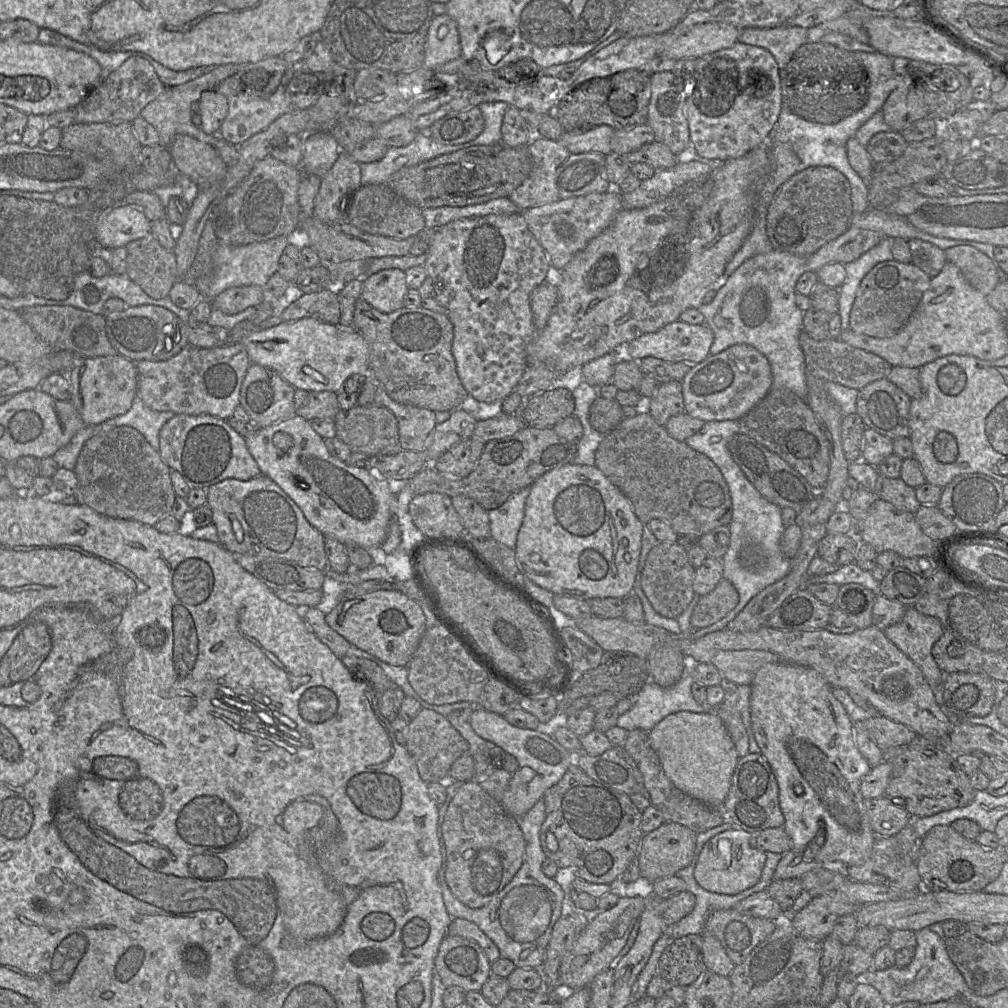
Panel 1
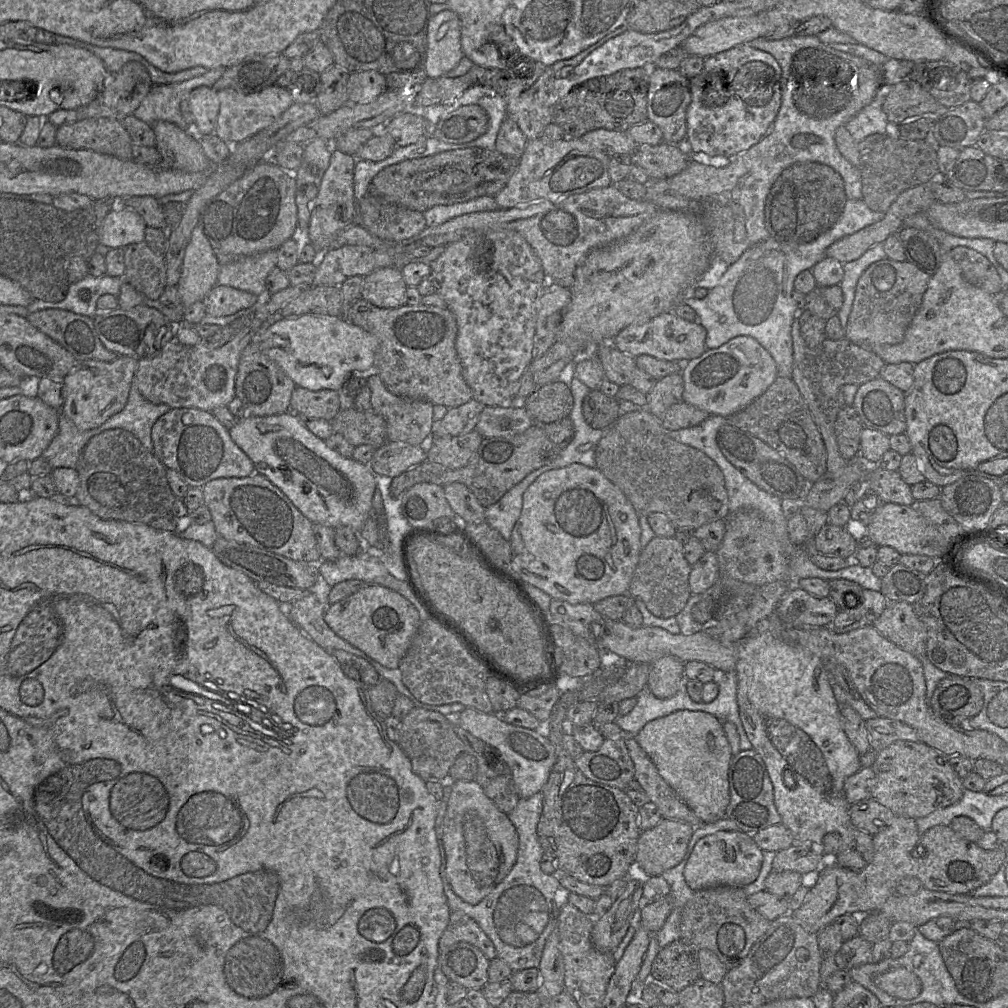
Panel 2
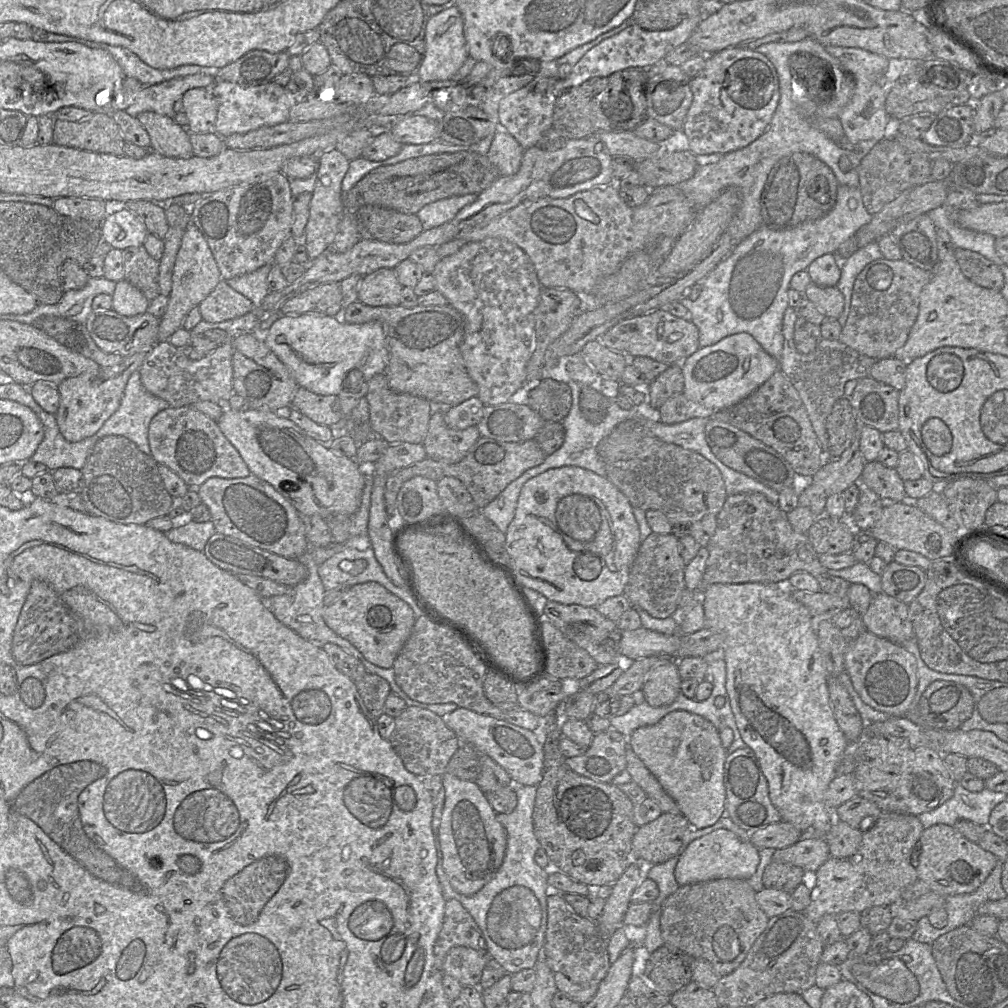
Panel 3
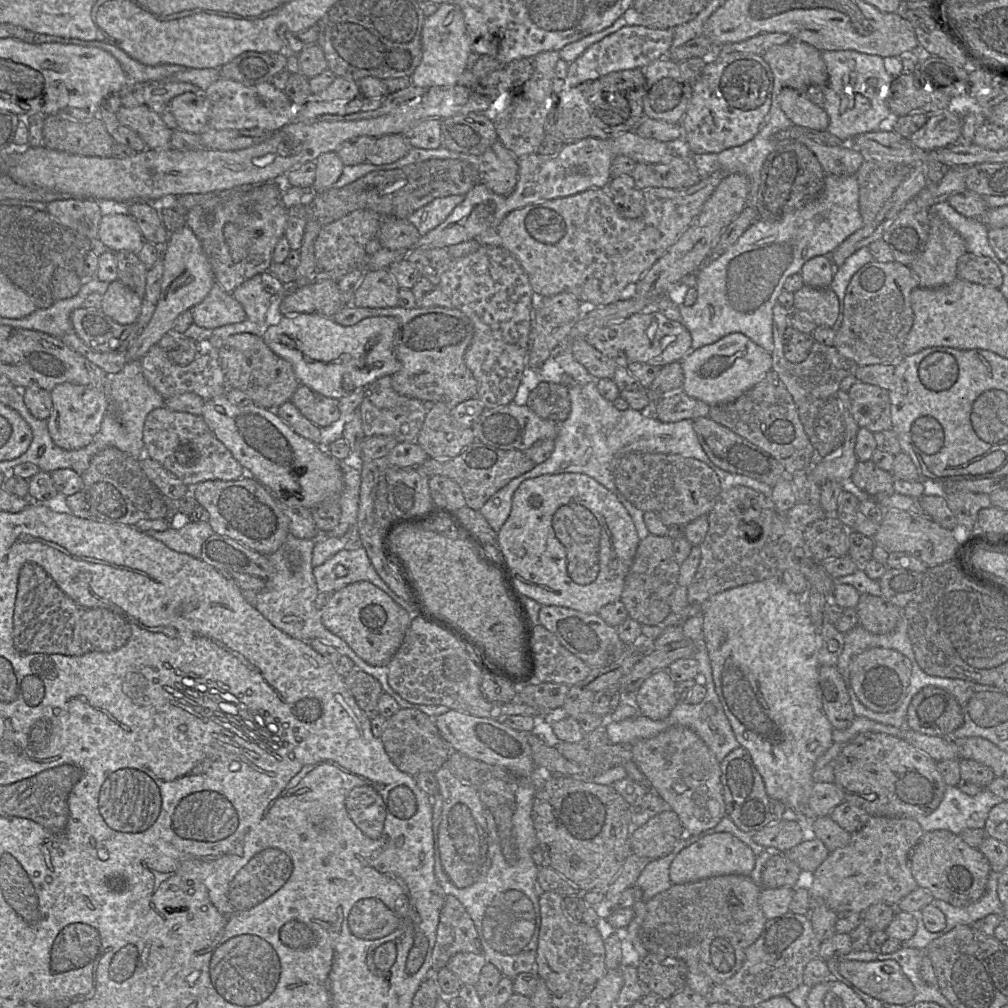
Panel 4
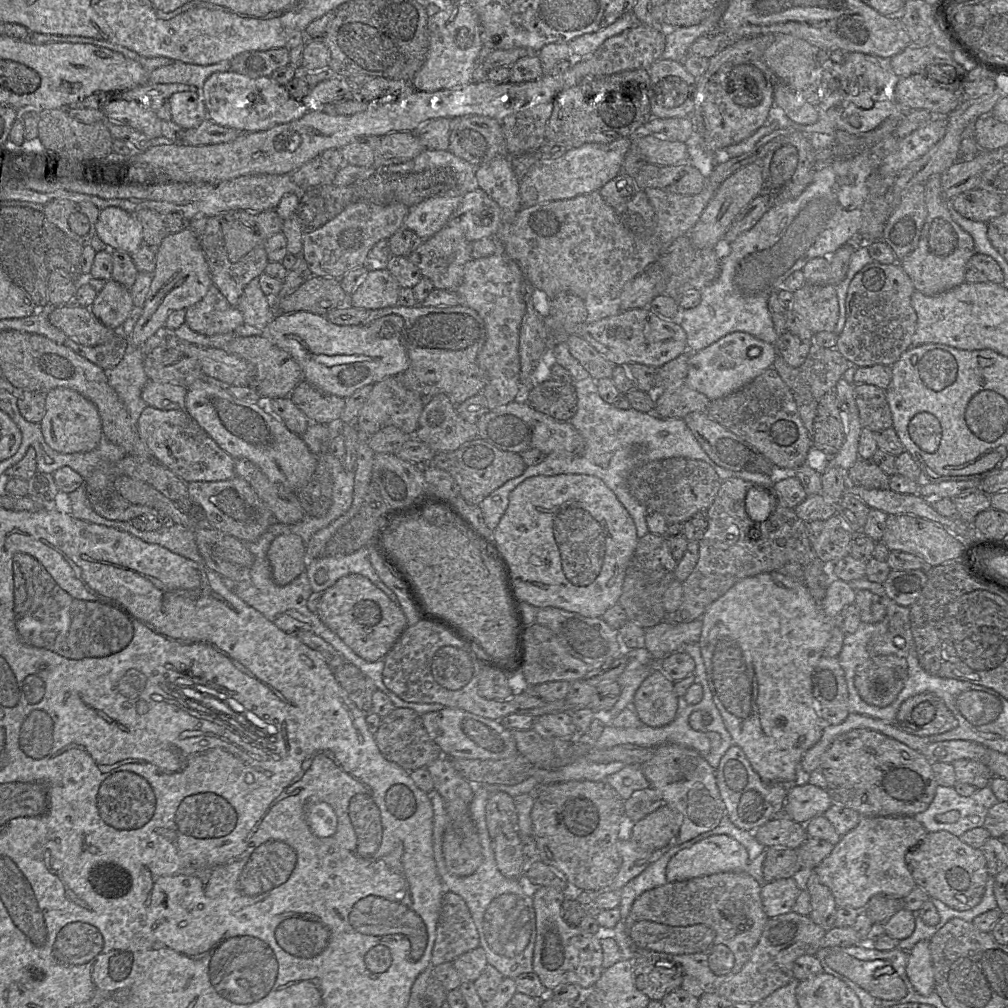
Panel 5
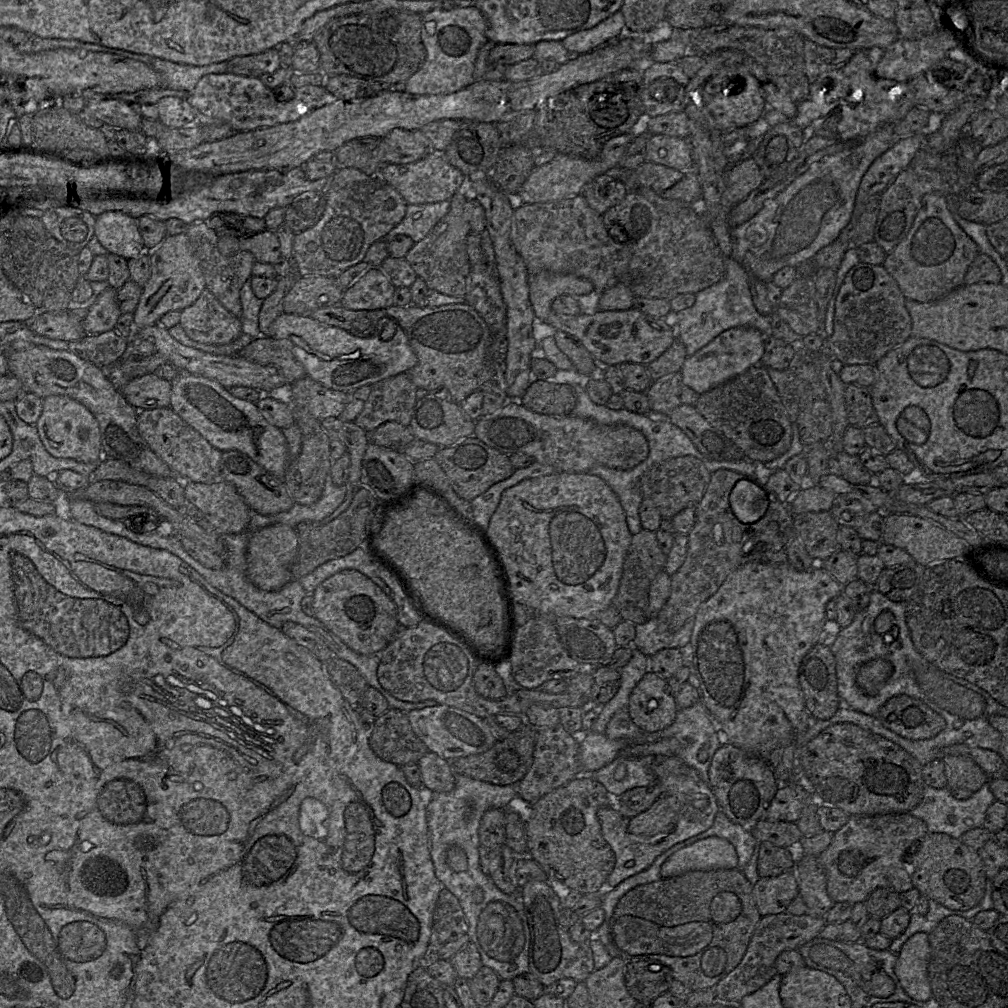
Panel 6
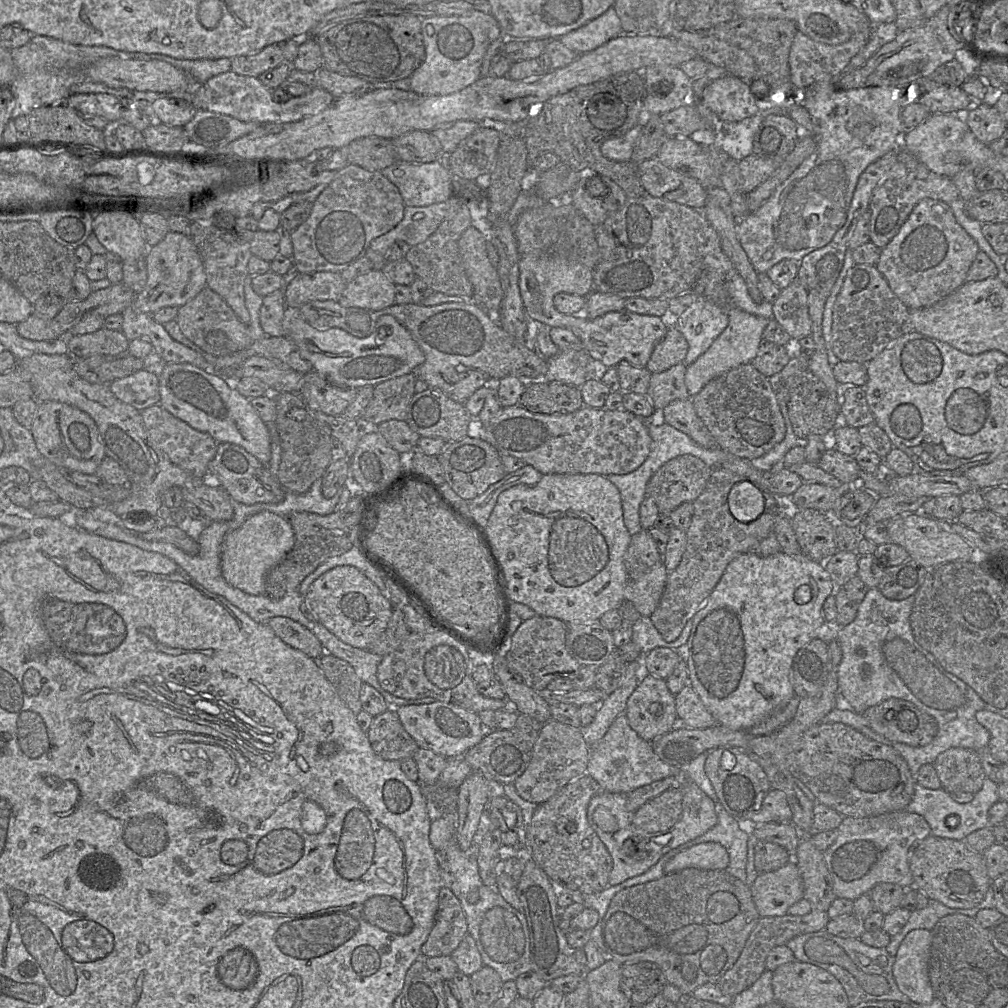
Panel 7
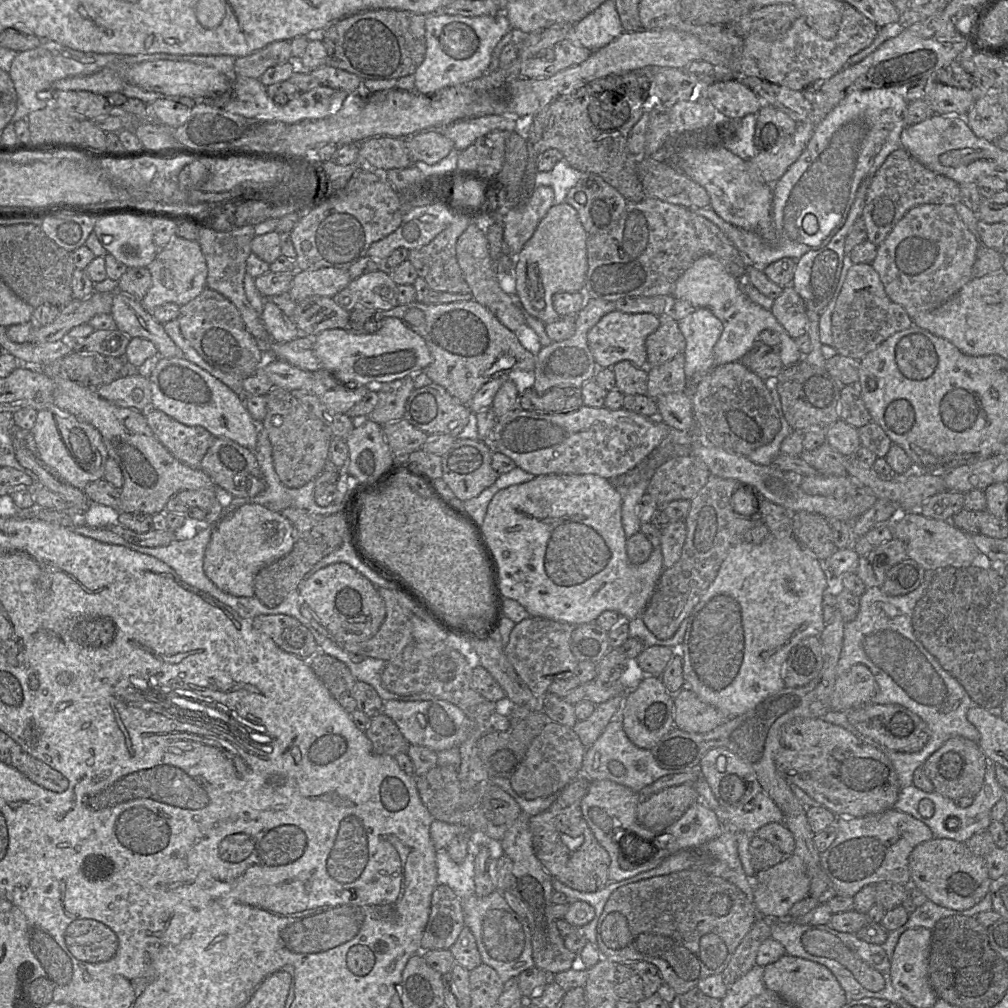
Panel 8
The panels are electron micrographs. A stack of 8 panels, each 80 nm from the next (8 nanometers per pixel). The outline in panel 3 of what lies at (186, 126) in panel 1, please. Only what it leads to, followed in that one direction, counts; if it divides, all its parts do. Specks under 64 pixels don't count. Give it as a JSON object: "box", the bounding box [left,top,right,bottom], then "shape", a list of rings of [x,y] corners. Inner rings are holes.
{"box":[125,74,214,119],"shape":[[[191,74],[144,86],[125,111],[133,117],[144,111],[154,111],[173,119],[174,105],[187,90],[210,88],[213,84],[214,75]]]}

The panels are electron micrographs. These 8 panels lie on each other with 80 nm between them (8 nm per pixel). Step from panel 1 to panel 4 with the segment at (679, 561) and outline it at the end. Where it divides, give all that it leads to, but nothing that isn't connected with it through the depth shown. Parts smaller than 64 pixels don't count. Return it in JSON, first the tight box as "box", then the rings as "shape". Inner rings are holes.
{"box":[619,534,680,625],"shape":[[[649,534],[640,540],[619,599],[629,617],[641,625],[661,624],[671,613],[669,597],[678,586],[679,571],[680,564],[674,555],[672,538]]]}

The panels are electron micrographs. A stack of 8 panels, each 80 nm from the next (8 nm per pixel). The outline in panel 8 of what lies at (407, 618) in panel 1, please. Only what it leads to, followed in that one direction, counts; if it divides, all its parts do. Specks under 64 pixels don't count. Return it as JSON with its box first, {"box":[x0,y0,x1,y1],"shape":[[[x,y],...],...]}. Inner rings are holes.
{"box":[296,562,385,643],"shape":[[[338,562],[321,568],[303,579],[296,591],[336,643],[366,641],[377,633],[385,619],[385,603],[377,588],[346,563]]]}

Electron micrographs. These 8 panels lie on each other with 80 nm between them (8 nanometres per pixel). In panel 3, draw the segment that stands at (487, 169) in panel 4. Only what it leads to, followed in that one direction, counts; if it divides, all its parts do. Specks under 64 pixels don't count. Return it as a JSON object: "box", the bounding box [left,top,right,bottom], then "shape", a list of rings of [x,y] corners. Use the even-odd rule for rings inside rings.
{"box":[487,128,524,176],"shape":[[[499,128],[487,156],[496,166],[500,176],[511,176],[520,168],[524,149],[506,130]]]}

